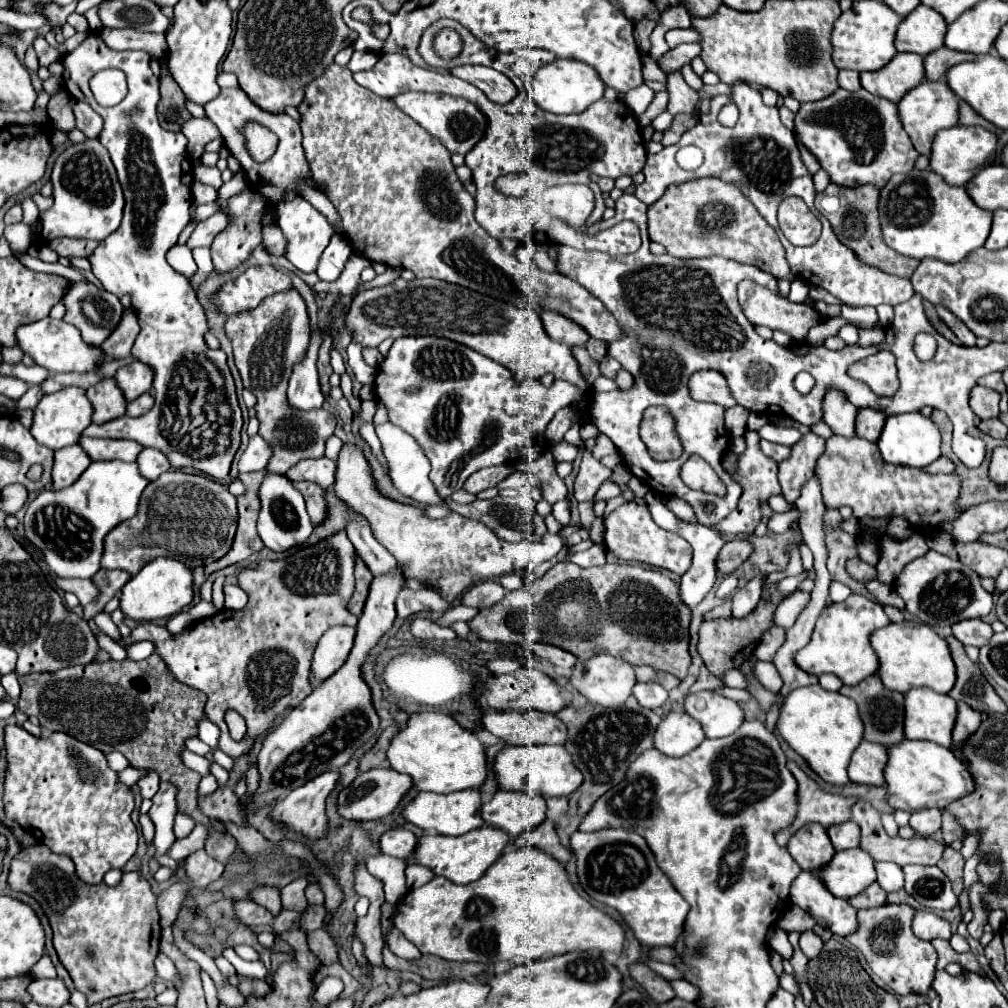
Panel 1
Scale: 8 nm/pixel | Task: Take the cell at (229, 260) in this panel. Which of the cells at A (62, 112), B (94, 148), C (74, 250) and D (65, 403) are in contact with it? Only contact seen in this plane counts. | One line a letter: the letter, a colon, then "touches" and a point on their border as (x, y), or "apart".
A: apart
B: apart
C: apart
D: apart

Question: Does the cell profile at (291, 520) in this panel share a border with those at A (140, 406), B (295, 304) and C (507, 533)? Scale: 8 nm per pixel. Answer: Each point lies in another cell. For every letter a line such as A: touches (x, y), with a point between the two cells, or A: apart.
A: apart
B: touches (276, 472)
C: apart

